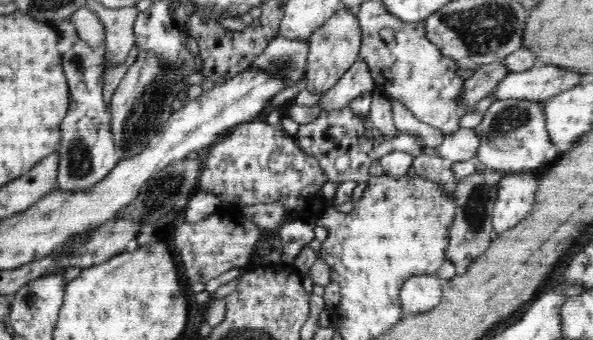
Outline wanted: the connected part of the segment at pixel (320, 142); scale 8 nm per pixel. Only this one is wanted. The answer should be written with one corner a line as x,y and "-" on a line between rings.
350,106
341,111
323,113
317,120
299,125
295,135
300,149
314,156
331,182
342,183
352,180
357,184
367,182
371,162
393,151
408,152
416,157
428,149
429,145
421,136
413,136
406,132
398,132
392,141
387,141
383,133
373,125
369,114
353,115

